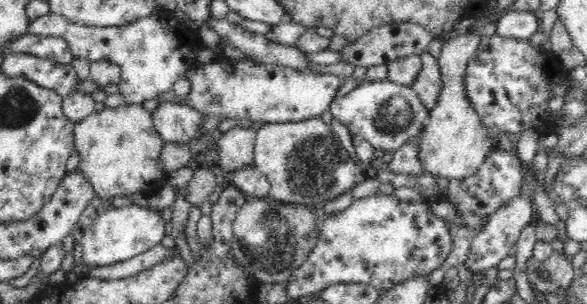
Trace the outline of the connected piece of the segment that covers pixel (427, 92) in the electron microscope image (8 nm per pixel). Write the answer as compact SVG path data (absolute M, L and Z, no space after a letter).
M427 51L420 54L421 69L411 87L417 92L419 99L425 104L427 110L436 104L442 88L442 73L437 57Z

